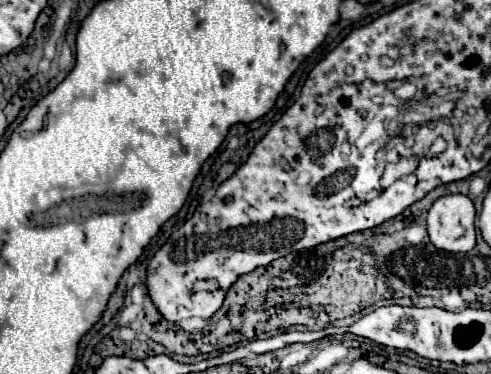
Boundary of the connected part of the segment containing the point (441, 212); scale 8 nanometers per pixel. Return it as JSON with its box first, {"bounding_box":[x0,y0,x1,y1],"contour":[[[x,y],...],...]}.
{"bounding_box":[427,195,475,253],"contour":[[[467,195],[439,197],[427,215],[429,239],[437,249],[465,253],[475,247],[475,207]]]}

